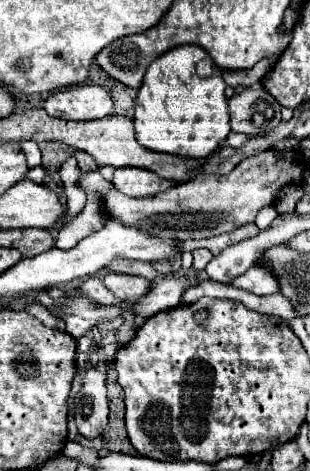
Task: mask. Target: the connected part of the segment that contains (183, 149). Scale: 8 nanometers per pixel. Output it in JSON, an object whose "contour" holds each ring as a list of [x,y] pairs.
{"contour":[[[177,46],[155,58],[137,92],[133,122],[139,144],[153,152],[177,154],[183,158],[201,160],[211,156],[231,132],[225,86],[221,70],[199,46]]]}

